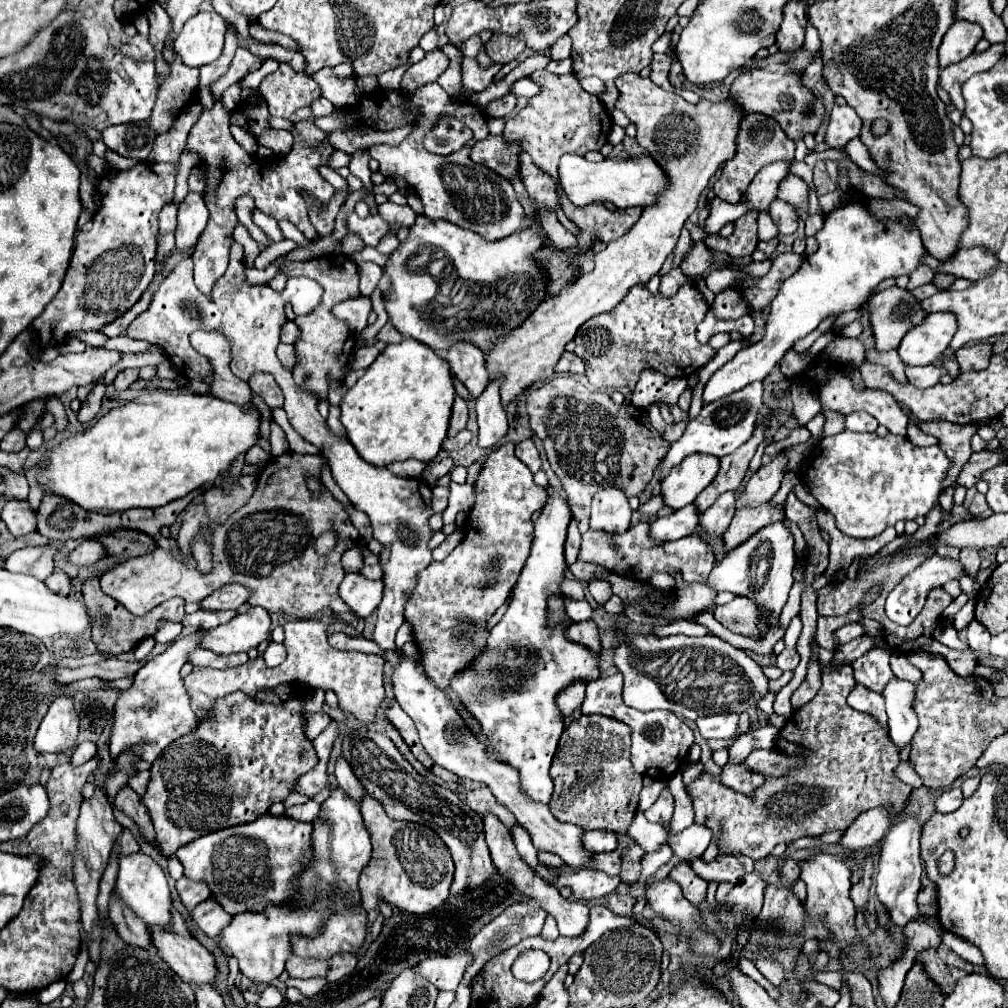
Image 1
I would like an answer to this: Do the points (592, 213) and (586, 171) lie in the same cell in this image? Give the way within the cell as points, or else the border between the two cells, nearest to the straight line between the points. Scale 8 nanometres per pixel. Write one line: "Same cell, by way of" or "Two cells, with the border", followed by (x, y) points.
Two cells, with the border (559, 187), (564, 190), (569, 200), (577, 206), (585, 207), (593, 202), (604, 203)

